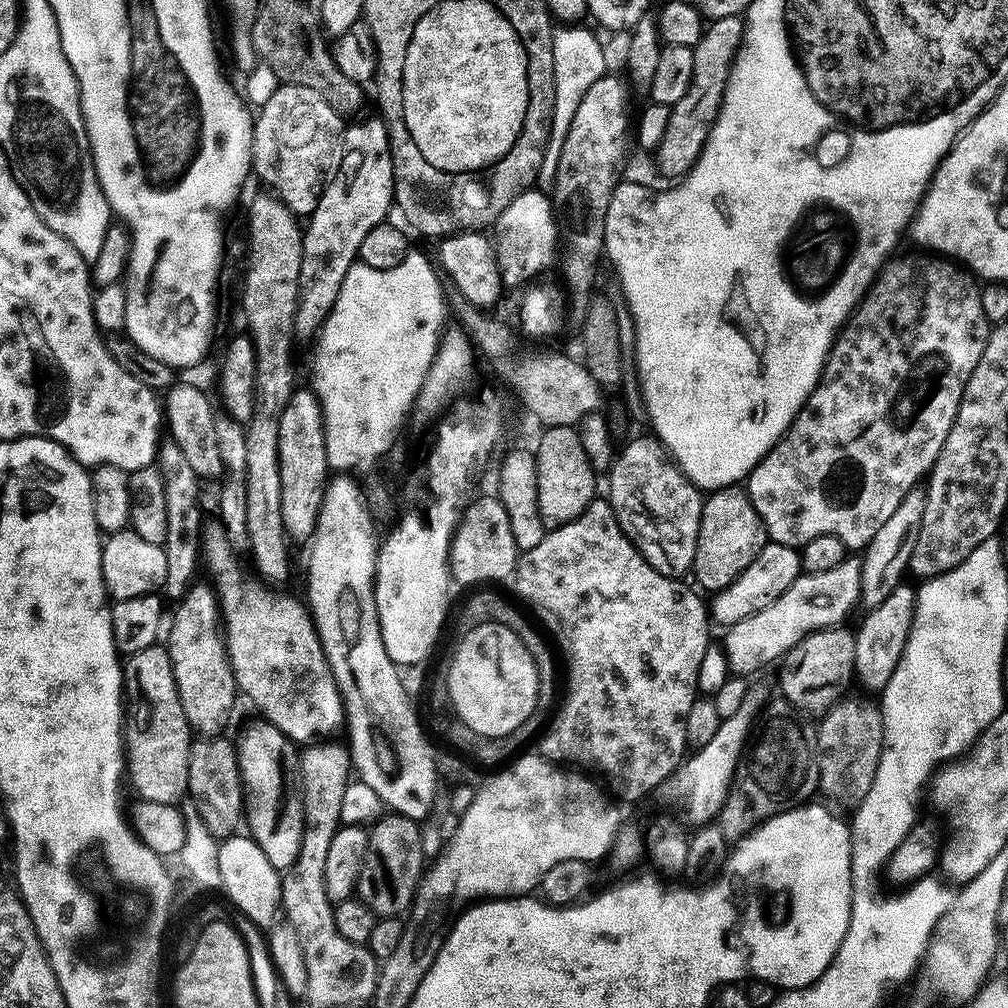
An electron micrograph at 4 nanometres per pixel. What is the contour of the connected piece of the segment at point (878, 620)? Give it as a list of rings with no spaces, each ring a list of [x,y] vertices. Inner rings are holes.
[[[901,582],[881,604],[863,613],[864,621],[861,622],[860,629],[855,629],[855,675],[858,680],[864,680],[866,685],[876,690],[883,690],[888,685],[890,674],[894,674],[902,658],[902,650],[906,650],[906,642],[912,629],[912,619],[916,609],[916,594],[915,587],[911,588],[907,582]]]

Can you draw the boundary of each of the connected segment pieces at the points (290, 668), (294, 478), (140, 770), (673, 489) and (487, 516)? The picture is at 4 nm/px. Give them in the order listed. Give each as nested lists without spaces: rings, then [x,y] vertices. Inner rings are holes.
[[[280,596],[272,601],[256,600],[245,612],[229,611],[232,613],[226,616],[226,647],[239,691],[248,695],[249,702],[264,715],[261,717],[267,723],[273,724],[289,741],[296,743],[297,740],[304,746],[315,736],[328,736],[335,728],[343,729],[346,721],[344,700],[328,665],[328,657],[320,646],[320,635],[309,611],[301,601],[300,604]]]
[[[300,386],[293,391],[292,397],[282,410],[278,426],[278,454],[280,455],[280,485],[282,486],[282,522],[284,531],[293,541],[307,541],[316,531],[316,519],[320,516],[320,507],[324,505],[324,489],[328,487],[330,469],[326,458],[324,441],[324,411],[320,408],[320,399],[315,392]]]
[[[157,642],[146,646],[146,650],[131,653],[123,661],[122,671],[123,695],[126,697],[126,723],[122,735],[126,745],[127,779],[132,779],[132,788],[140,795],[141,801],[176,804],[185,799],[188,790],[188,755],[192,749],[194,732],[188,727],[188,719],[178,698],[178,686],[174,682],[174,670],[167,647]]]
[[[655,438],[632,440],[625,448],[621,447],[616,459],[612,461],[606,479],[606,499],[618,518],[620,528],[628,535],[635,548],[644,555],[644,560],[650,562],[650,566],[654,566],[654,570],[658,570],[663,576],[683,577],[683,572],[687,573],[691,569],[698,546],[698,526],[704,505],[701,489],[669,459],[664,445]]]
[[[495,495],[480,496],[476,504],[463,511],[462,523],[457,527],[448,552],[448,566],[453,581],[472,586],[488,586],[491,580],[504,580],[516,571],[518,549],[514,542],[514,533],[510,531],[510,518]]]

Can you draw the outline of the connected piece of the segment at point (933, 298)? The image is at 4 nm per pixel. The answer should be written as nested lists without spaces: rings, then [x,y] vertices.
[[[932,254],[920,255],[924,256],[904,256],[901,260],[889,259],[876,273],[876,279],[872,281],[864,297],[844,321],[843,327],[836,333],[832,346],[828,349],[828,357],[824,359],[820,378],[814,390],[808,395],[808,403],[792,419],[792,427],[748,473],[746,477],[748,500],[752,503],[758,518],[764,523],[764,531],[771,543],[785,544],[799,549],[822,534],[834,534],[844,543],[845,549],[864,550],[874,538],[874,534],[878,534],[882,522],[886,522],[886,518],[890,518],[890,514],[898,510],[902,500],[919,485],[916,483],[919,480],[921,483],[931,472],[946,442],[946,434],[950,434],[950,426],[958,414],[958,406],[962,402],[966,382],[970,374],[974,374],[974,366],[978,366],[982,358],[982,350],[984,343],[988,341],[990,325],[982,310],[981,289],[976,288],[977,281],[959,263],[947,258],[937,258]]]

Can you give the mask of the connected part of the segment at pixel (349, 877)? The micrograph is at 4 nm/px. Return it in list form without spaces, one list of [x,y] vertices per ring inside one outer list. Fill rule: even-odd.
[[[345,824],[334,834],[334,842],[330,842],[330,851],[326,854],[326,894],[329,900],[339,902],[332,909],[334,914],[334,926],[338,926],[338,934],[342,938],[350,938],[350,942],[367,945],[370,938],[370,930],[374,930],[377,922],[376,913],[369,910],[368,905],[359,898],[348,900],[357,891],[360,882],[362,862],[366,858],[368,849],[367,827],[358,824]]]

